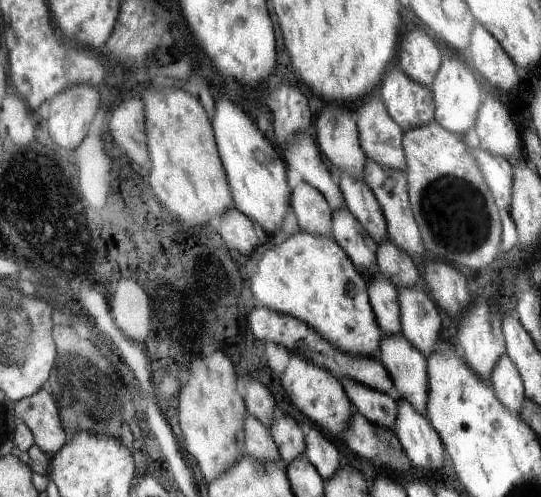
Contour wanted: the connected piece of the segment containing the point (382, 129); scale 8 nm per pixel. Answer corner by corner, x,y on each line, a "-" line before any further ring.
365,97
357,109
360,146
367,159
379,165
406,173
402,148
403,130
385,110
381,97

